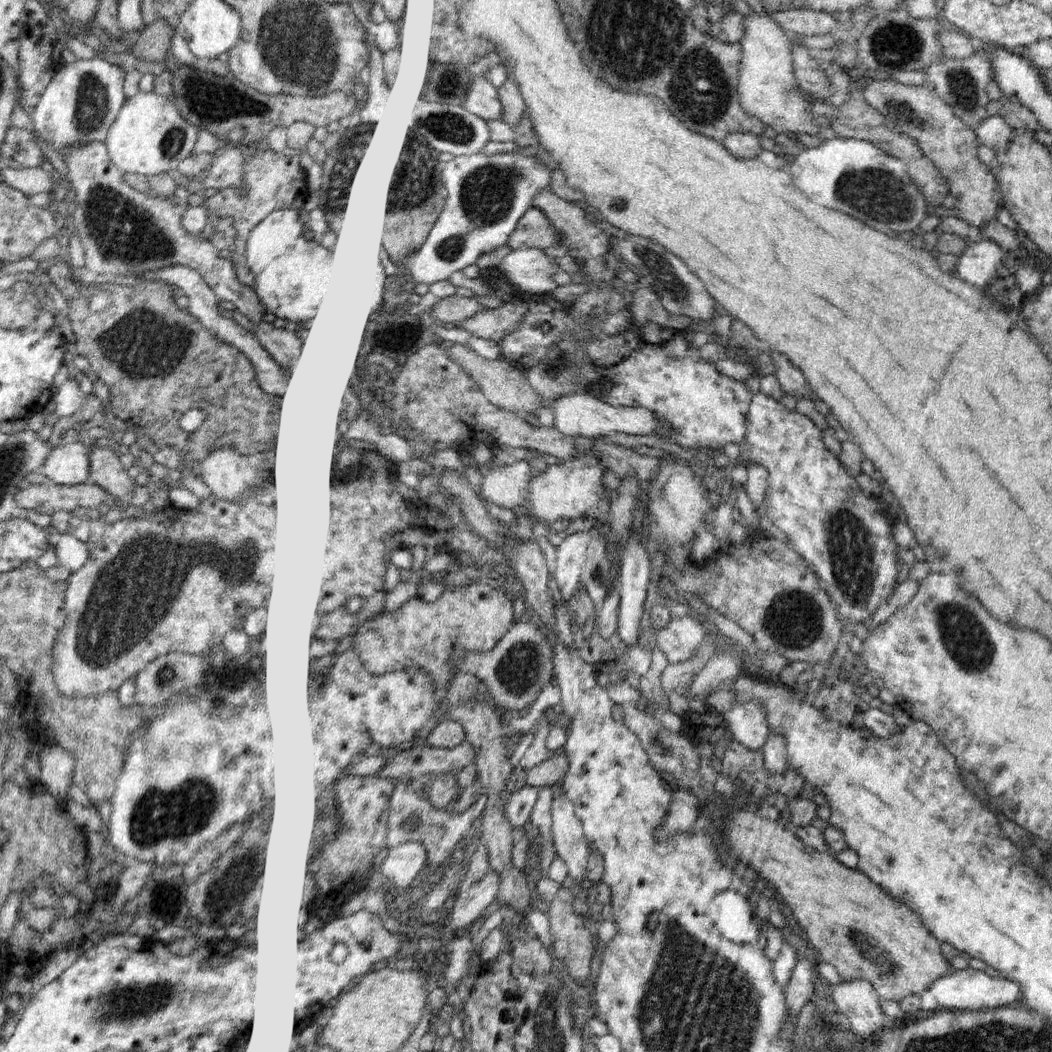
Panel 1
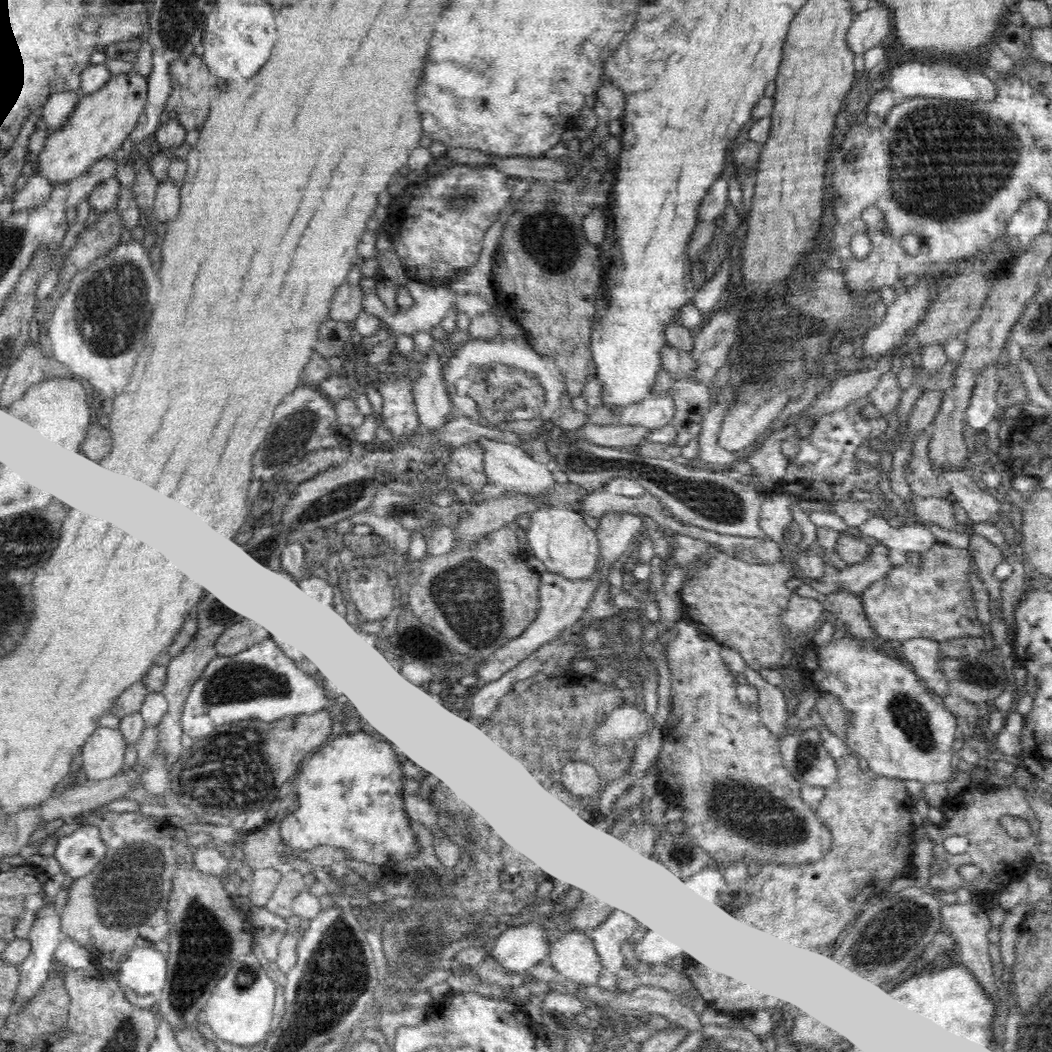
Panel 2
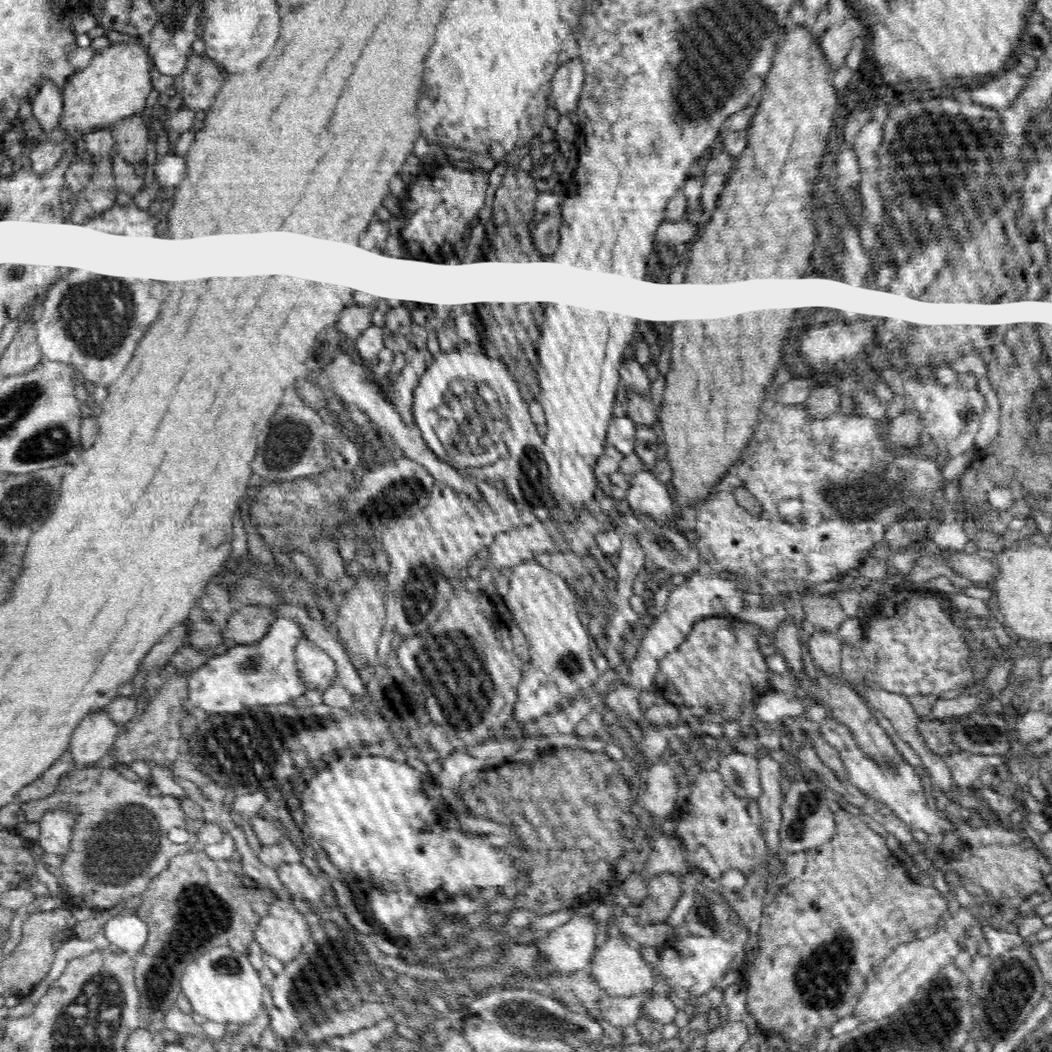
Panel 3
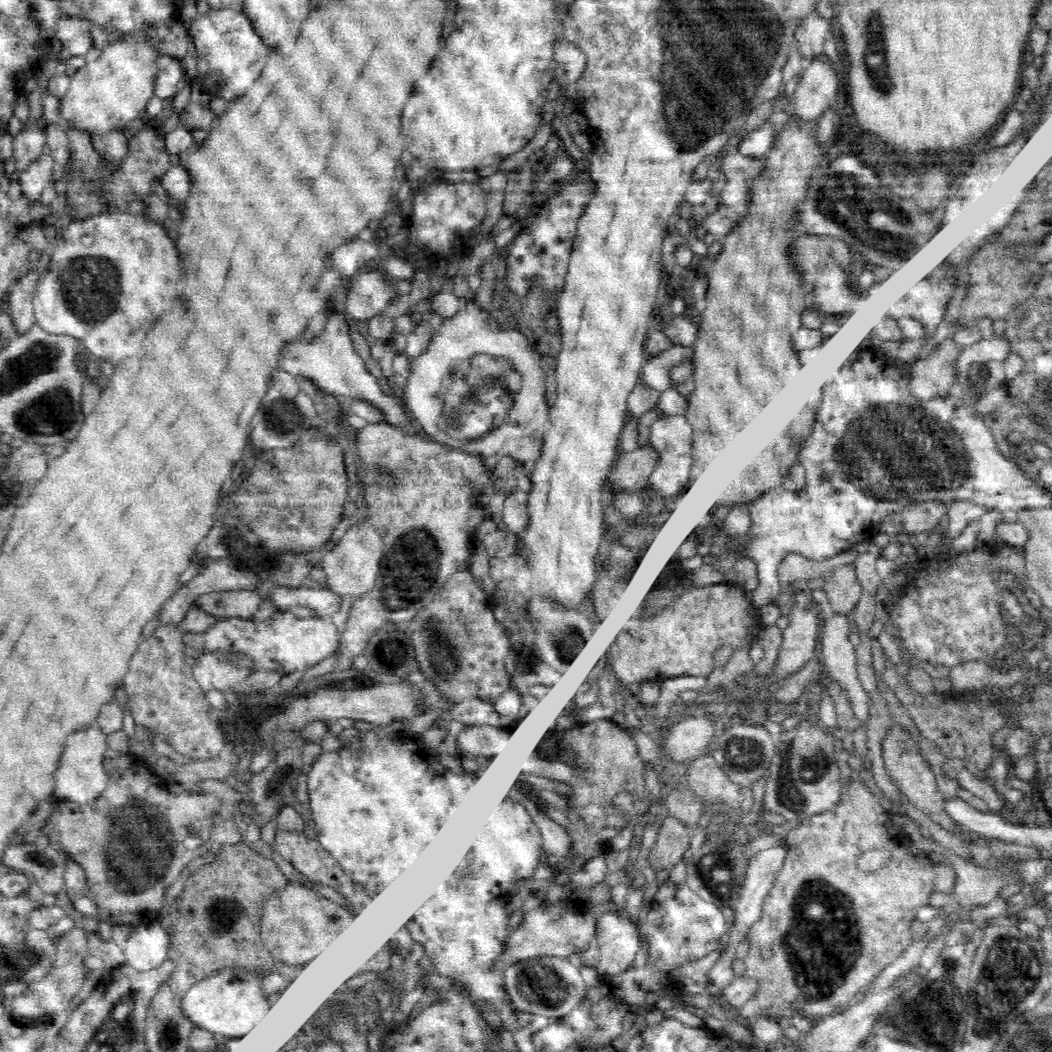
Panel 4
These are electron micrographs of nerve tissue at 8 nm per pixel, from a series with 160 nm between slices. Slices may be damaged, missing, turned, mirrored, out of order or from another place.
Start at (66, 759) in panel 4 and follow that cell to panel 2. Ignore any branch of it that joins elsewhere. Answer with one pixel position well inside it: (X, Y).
(103, 758)

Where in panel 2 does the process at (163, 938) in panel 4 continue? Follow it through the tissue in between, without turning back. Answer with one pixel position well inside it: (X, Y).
(145, 970)

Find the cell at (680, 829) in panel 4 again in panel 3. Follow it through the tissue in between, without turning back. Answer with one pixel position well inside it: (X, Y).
(663, 892)

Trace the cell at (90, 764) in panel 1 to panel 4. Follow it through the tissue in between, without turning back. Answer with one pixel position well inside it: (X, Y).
(828, 928)

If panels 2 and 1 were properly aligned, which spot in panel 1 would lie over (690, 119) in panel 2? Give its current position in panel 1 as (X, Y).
(855, 785)

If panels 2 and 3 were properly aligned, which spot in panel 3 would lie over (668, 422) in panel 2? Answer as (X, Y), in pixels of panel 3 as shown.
(618, 461)

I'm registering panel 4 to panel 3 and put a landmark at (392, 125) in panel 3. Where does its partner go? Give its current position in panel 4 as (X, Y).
(384, 146)

